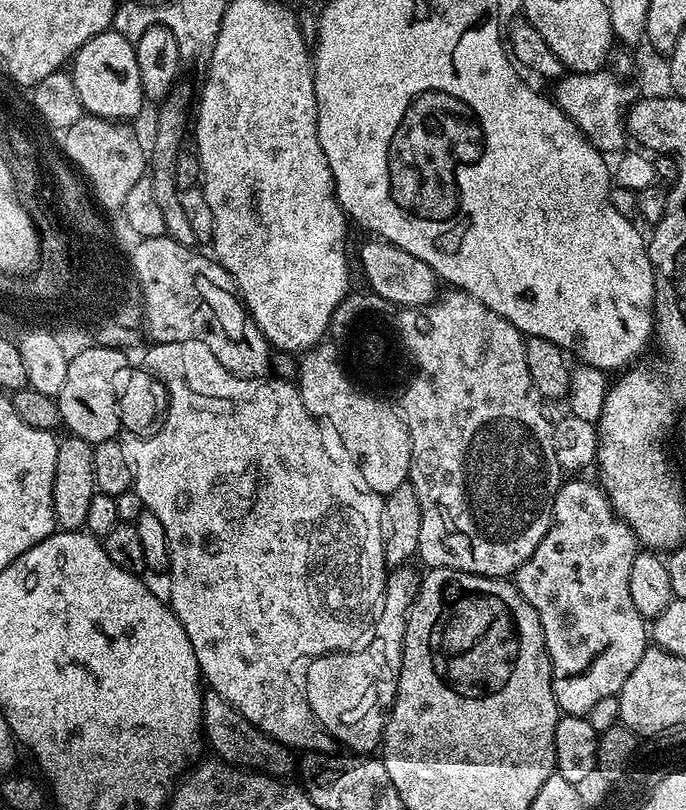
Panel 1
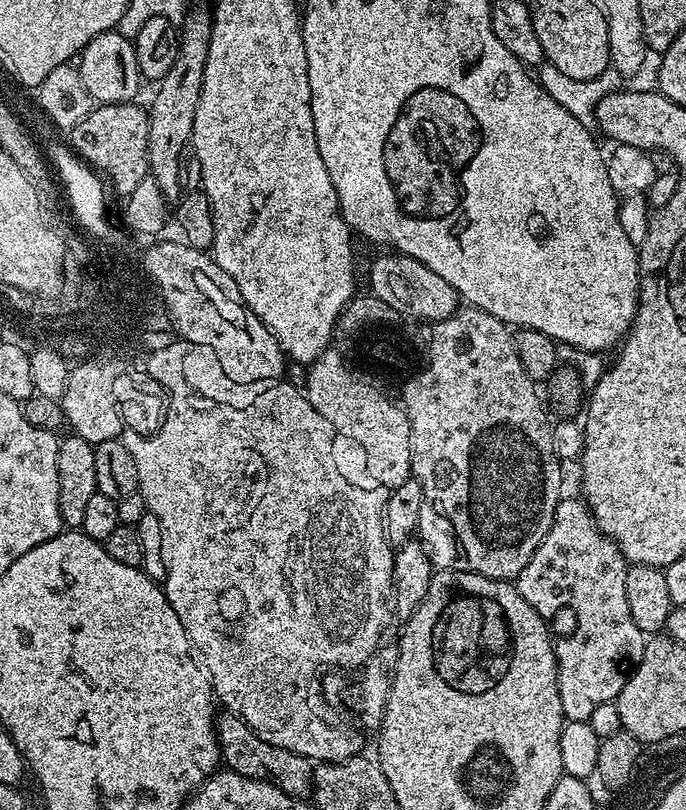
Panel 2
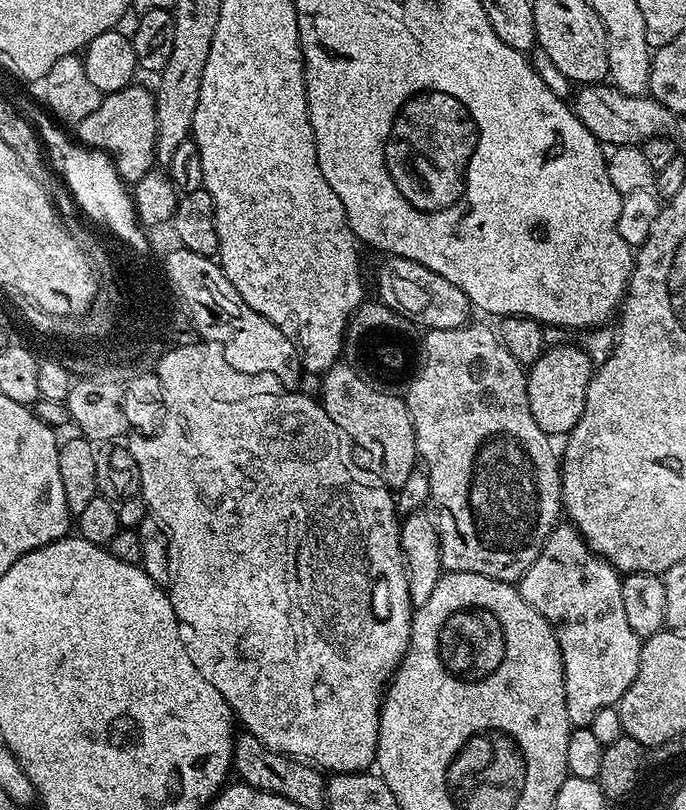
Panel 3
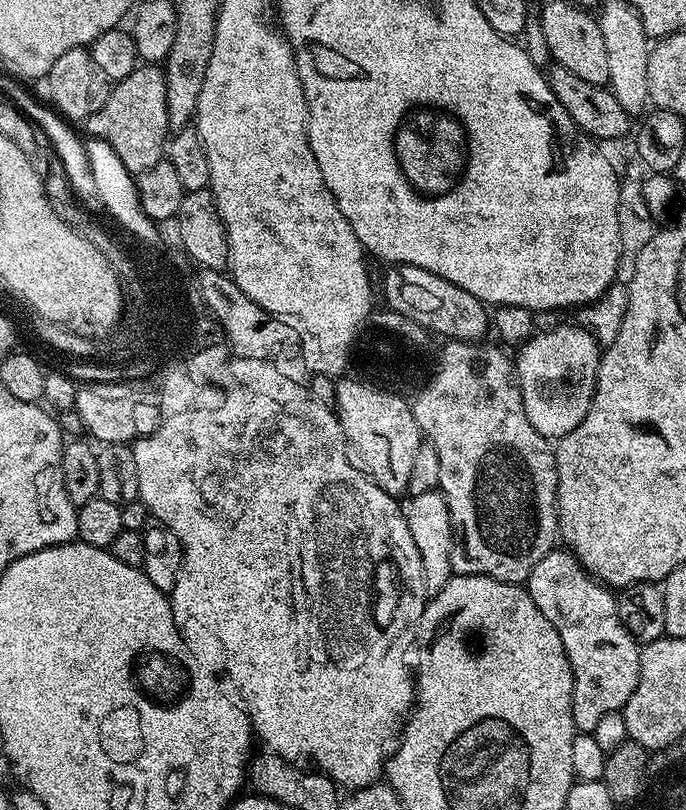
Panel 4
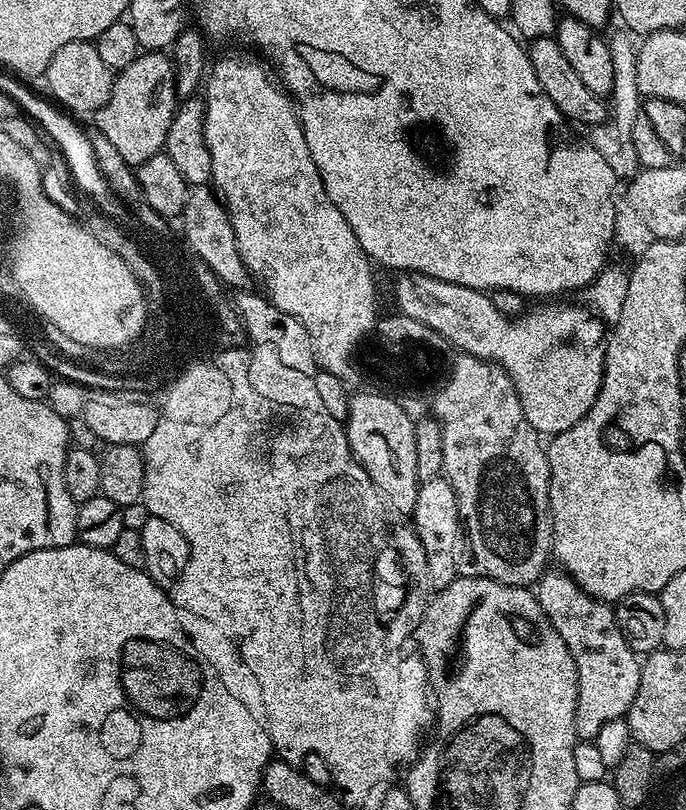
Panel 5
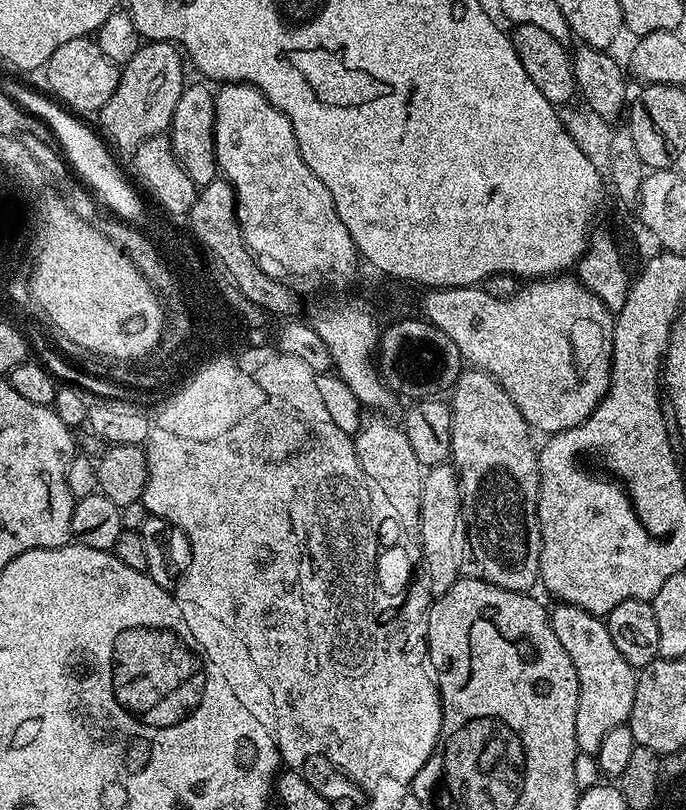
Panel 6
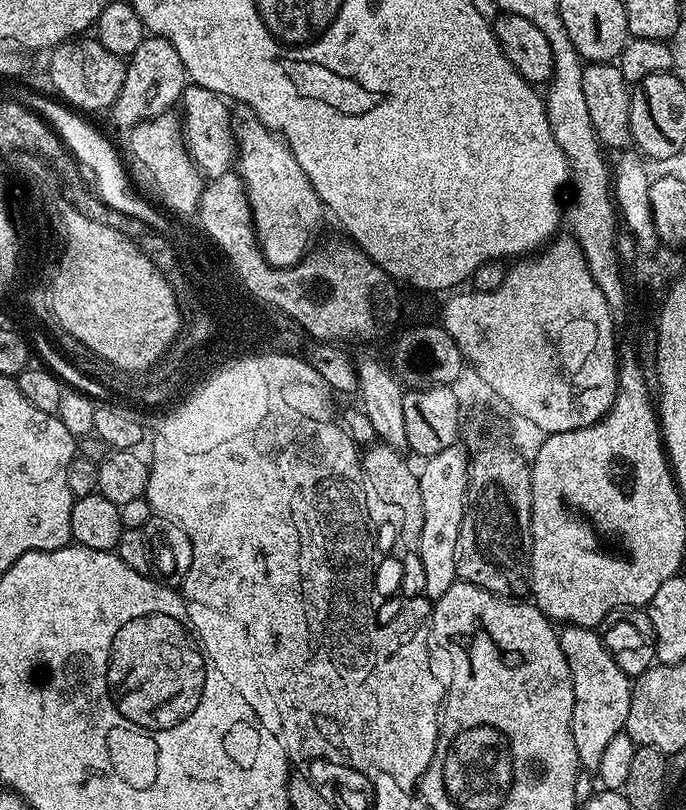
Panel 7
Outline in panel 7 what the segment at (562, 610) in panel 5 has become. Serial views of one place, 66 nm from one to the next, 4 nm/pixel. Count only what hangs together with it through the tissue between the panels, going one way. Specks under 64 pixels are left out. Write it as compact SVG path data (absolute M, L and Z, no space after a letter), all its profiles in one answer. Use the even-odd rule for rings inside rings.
M565 624L558 635L574 682L574 714L570 718L574 750L578 750L581 769L595 770L614 734L626 729L633 681L624 673L622 666L618 666L612 652L606 650L603 635L596 628Z

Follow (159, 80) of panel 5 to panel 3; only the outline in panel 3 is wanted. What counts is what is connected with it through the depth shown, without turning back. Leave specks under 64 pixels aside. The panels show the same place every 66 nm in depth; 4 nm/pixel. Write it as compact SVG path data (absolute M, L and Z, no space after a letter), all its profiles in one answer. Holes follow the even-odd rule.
M133 82L127 88L107 93L98 110L94 110L94 114L86 114L86 118L75 125L74 132L75 139L83 147L108 155L125 182L142 178L153 171L156 164L156 98L153 89Z

